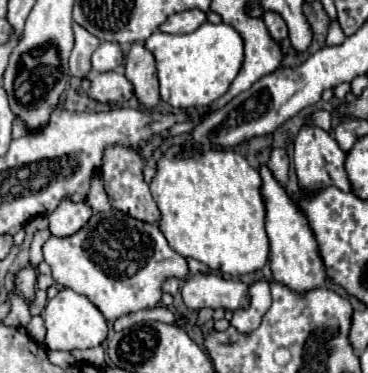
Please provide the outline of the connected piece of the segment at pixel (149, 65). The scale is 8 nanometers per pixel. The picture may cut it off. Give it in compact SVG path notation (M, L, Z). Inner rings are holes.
M132 44L128 62L126 62L126 78L132 82L134 96L146 110L154 110L160 102L158 94L158 76L154 66L154 56L142 46Z

